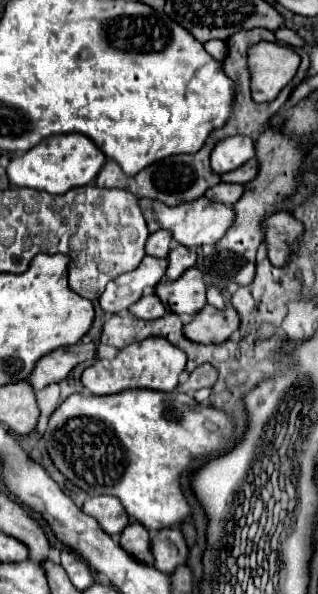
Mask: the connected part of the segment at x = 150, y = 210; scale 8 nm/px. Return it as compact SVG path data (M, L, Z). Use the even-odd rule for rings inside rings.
M202 196L200 200L192 200L188 204L172 206L172 208L166 204L160 204L160 200L140 200L140 208L144 212L150 232L156 232L160 228L170 230L174 240L188 248L216 244L228 232L228 228L234 224L234 208L220 204L220 202L212 202L206 196Z

